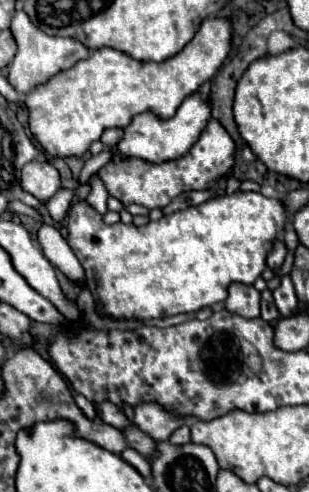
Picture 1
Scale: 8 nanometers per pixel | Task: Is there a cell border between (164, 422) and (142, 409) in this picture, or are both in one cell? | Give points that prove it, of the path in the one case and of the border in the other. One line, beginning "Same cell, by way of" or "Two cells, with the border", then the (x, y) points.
Same cell, by way of (153, 413)

